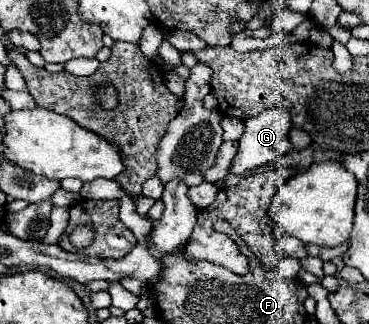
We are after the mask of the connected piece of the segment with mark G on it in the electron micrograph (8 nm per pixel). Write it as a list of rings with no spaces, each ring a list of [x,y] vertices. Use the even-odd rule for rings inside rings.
[[[269,108],[269,110],[263,110],[261,114],[253,116],[253,118],[247,118],[245,120],[245,132],[243,136],[239,138],[239,150],[233,158],[233,168],[231,172],[245,172],[249,168],[257,168],[257,166],[263,166],[275,158],[279,158],[281,154],[289,152],[291,150],[291,112],[289,110],[283,110],[283,108]]]

